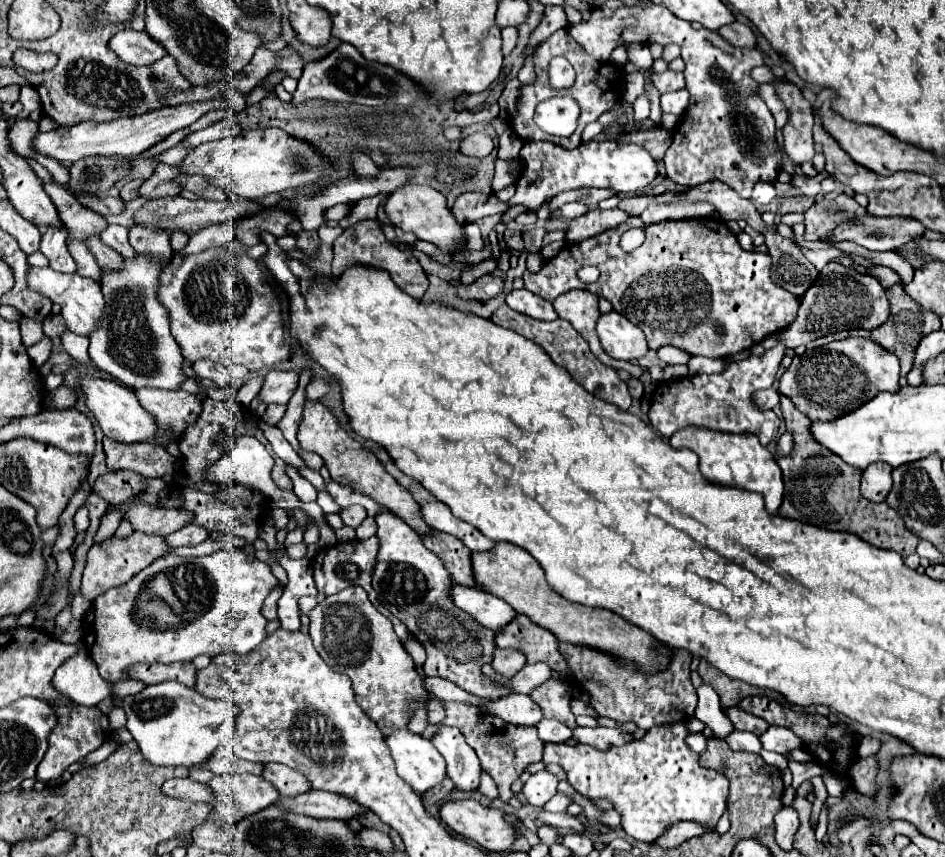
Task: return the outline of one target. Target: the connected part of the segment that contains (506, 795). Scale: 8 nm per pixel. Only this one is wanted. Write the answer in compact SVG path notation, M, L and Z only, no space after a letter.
M442 701L446 717L440 725L448 727L458 727L460 733L466 737L466 743L476 751L478 759L482 761L484 771L496 781L500 799L508 801L514 793L510 791L510 785L526 771L530 763L542 761L542 747L544 741L540 741L538 733L534 727L524 727L524 725L512 725L506 723L504 719L496 717L490 711L480 709L478 705L472 703L456 703L456 701Z

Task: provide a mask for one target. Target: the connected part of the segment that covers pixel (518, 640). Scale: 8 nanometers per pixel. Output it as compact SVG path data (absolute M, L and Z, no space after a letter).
M518 615L516 621L506 625L504 631L496 635L496 645L524 651L526 657L530 657L528 663L548 663L562 679L570 675L568 663L558 651L558 639L548 629L532 623L526 615Z

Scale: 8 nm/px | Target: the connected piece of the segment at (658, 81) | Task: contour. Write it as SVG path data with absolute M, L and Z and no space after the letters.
M666 69L664 73L652 73L652 83L660 93L666 91L678 91L684 89L684 75L682 73L674 73L670 69Z

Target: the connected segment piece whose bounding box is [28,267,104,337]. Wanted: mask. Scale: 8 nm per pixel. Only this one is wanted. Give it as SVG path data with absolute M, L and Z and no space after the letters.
M32 267L28 273L28 285L40 293L44 293L46 297L52 299L52 303L60 305L60 315L64 317L66 327L76 333L76 335L84 335L88 337L98 325L100 325L100 317L104 311L104 295L100 293L100 285L94 283L88 277L82 277L78 273L74 275L66 275L66 273L56 273L54 269L46 267Z

